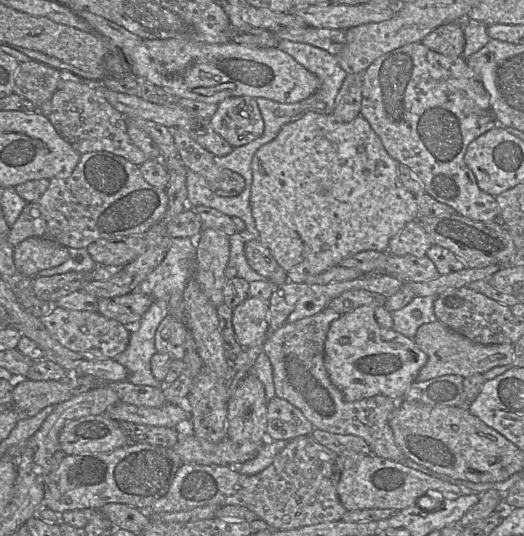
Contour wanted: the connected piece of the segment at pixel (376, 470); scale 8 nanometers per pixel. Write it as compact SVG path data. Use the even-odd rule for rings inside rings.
M346 451L337 457L338 483L337 494L347 511L363 509L393 509L400 511L411 505L417 504L417 500L430 493L442 493L443 497L457 498L471 493L465 487L454 485L436 477L425 474L406 466L403 462L392 461L377 457L374 454L364 455L354 451ZM346 459L357 459L351 469L344 469Z

